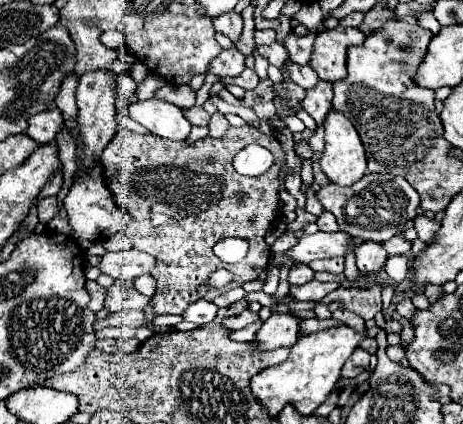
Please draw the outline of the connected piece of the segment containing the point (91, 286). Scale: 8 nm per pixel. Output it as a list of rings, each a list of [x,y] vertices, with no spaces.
[[[86,281],[86,291],[90,295],[90,301],[88,301],[88,309],[92,309],[94,313],[102,309],[102,303],[104,303],[104,297],[106,297],[106,289],[102,289],[96,281]]]

